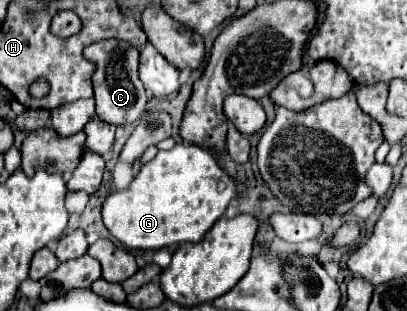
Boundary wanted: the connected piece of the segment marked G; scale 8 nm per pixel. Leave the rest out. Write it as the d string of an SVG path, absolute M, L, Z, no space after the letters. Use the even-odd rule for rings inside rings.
M175 145L169 151L159 151L155 159L145 163L137 177L131 181L127 189L113 191L103 201L103 223L109 233L127 249L161 249L177 243L199 243L203 241L205 233L213 227L213 223L225 213L231 199L237 193L245 191L245 185L231 179L215 161L211 151L201 149L197 145Z

